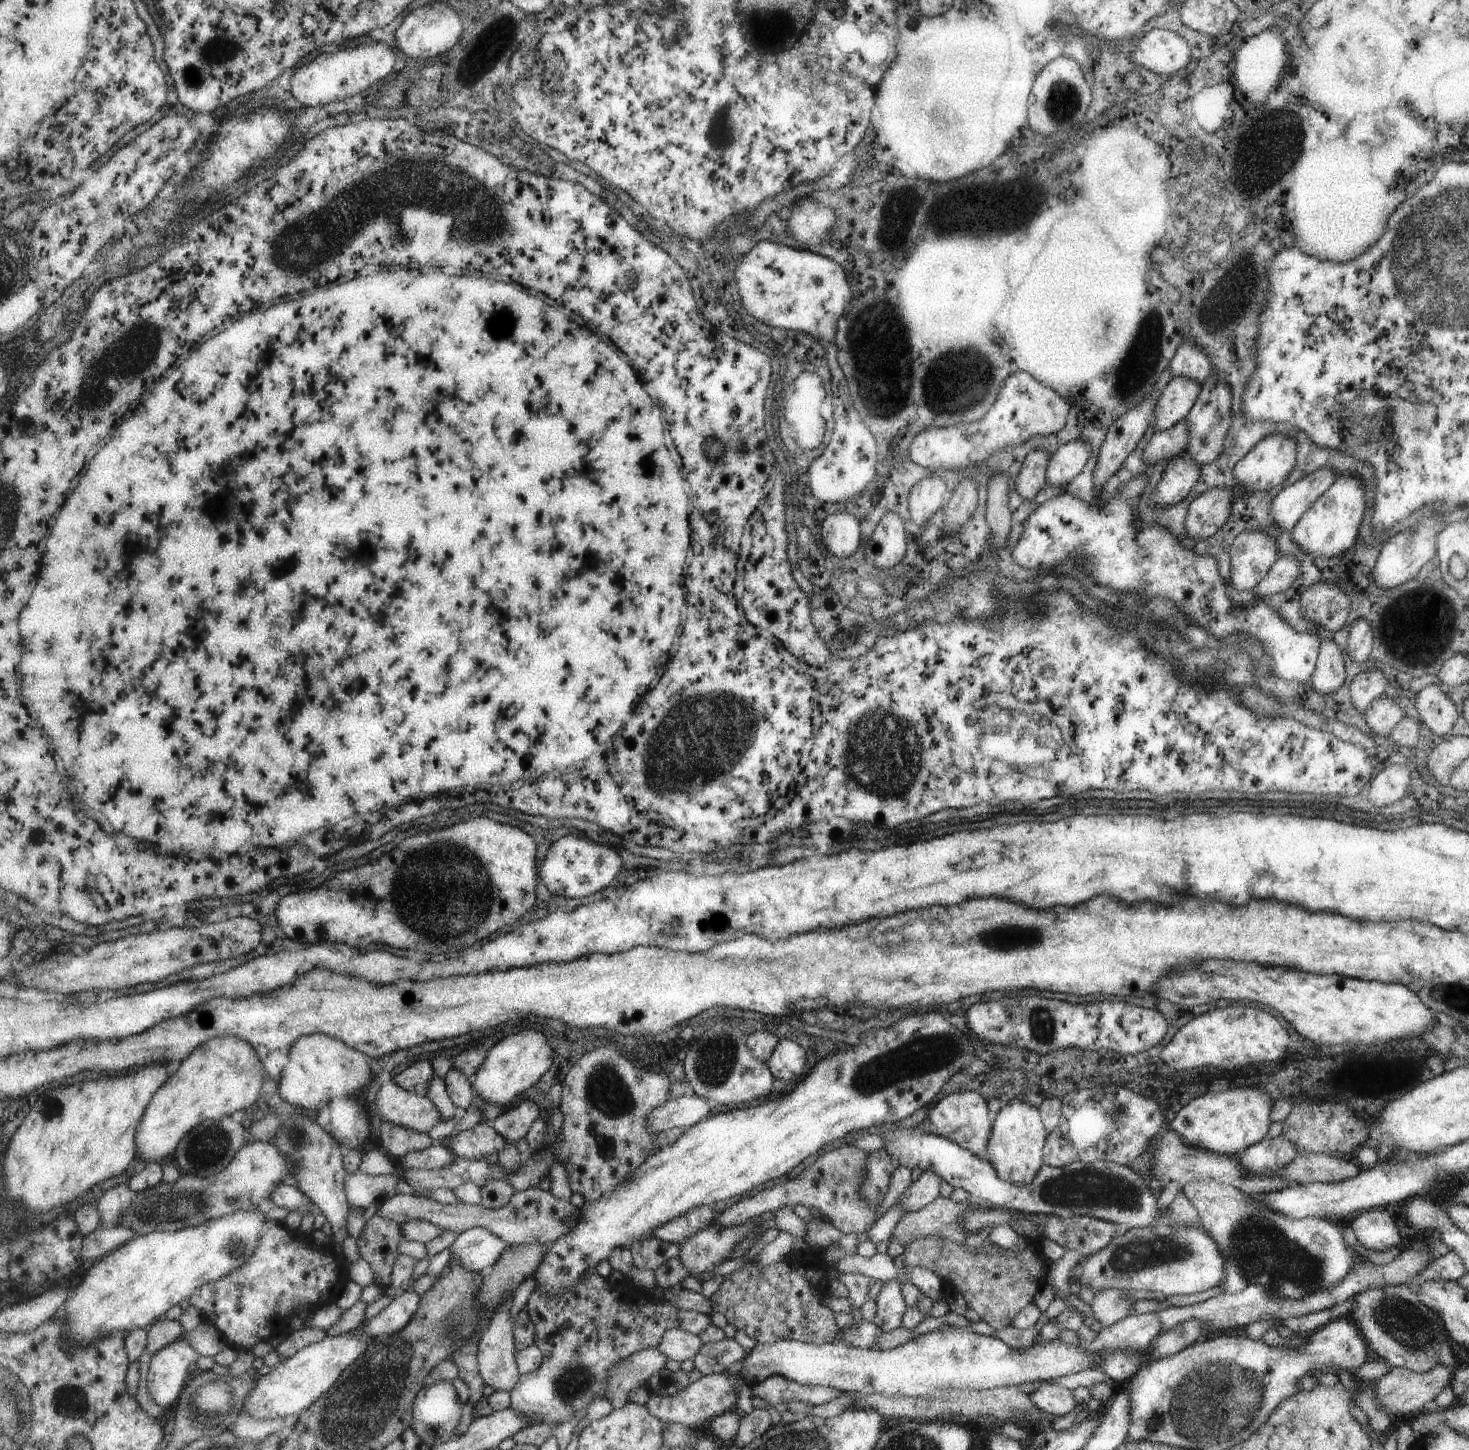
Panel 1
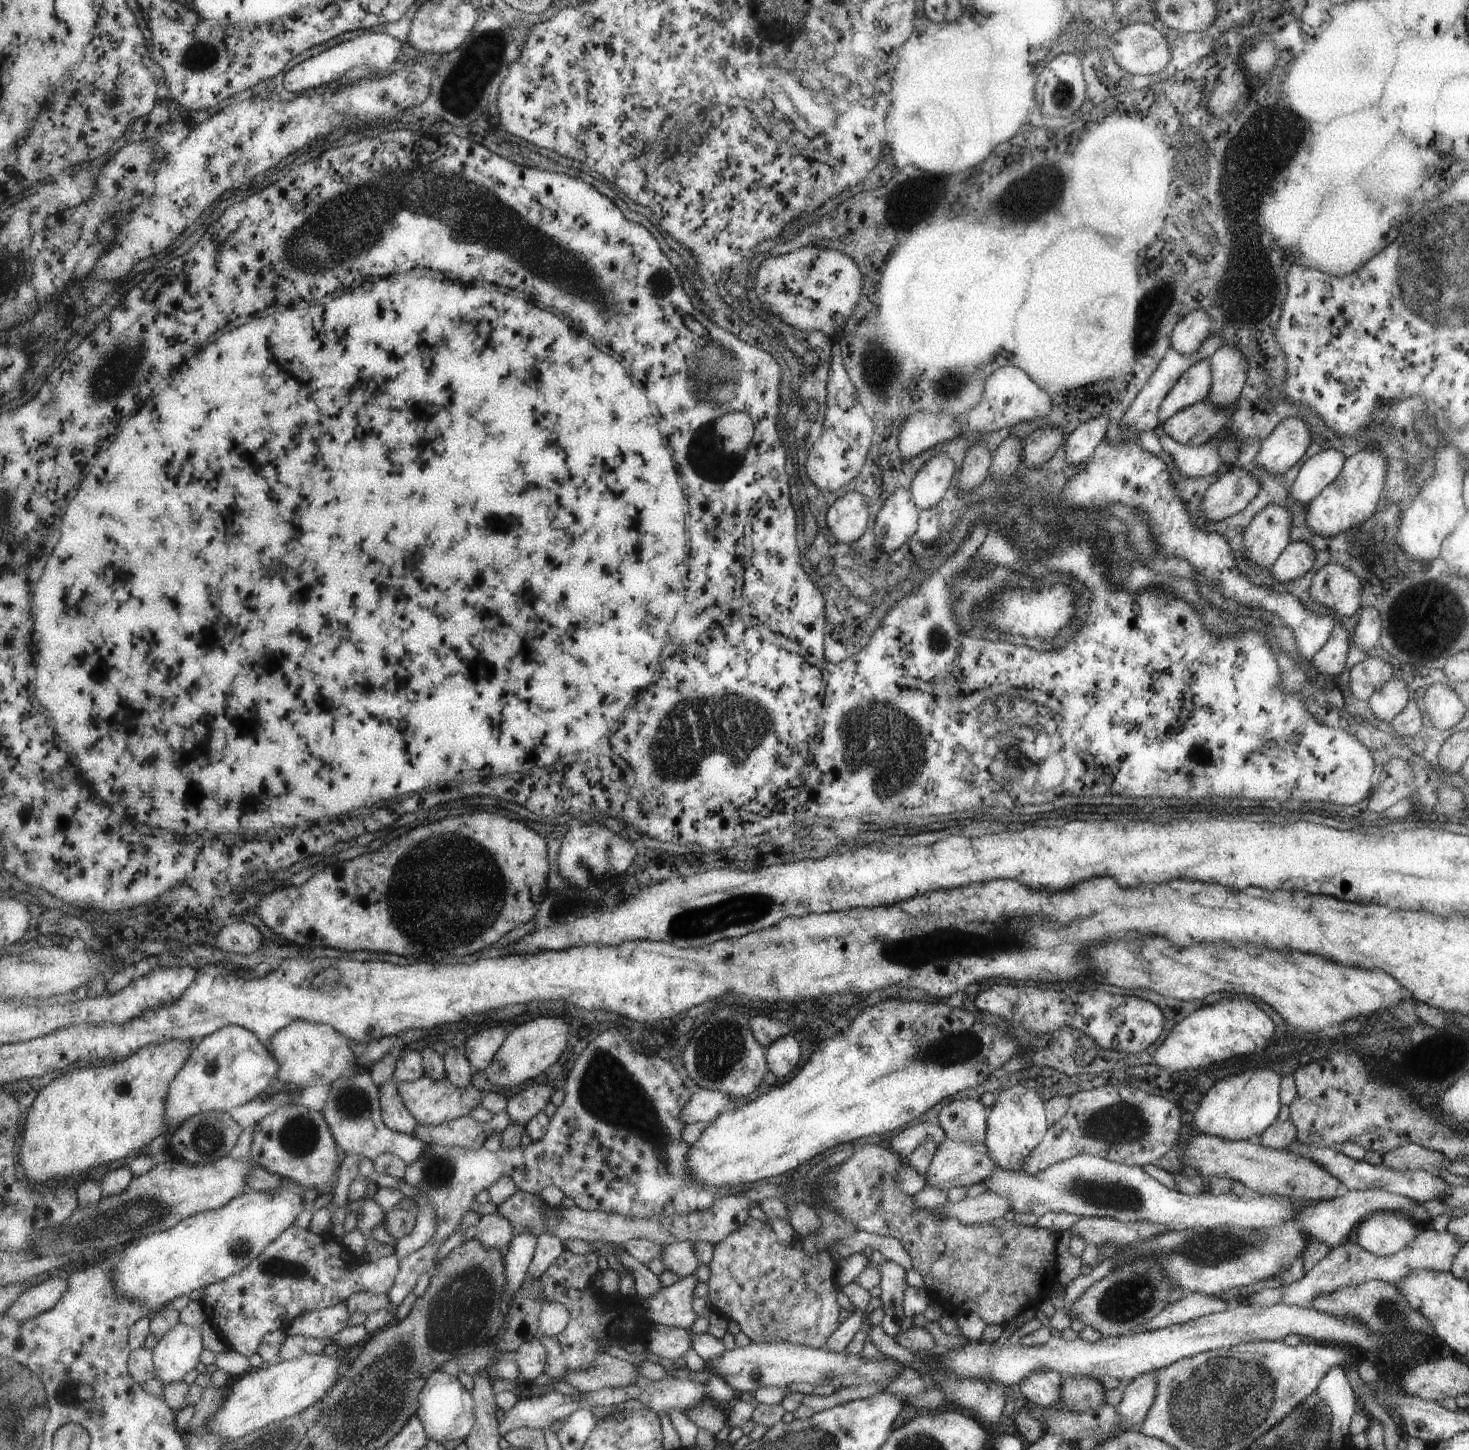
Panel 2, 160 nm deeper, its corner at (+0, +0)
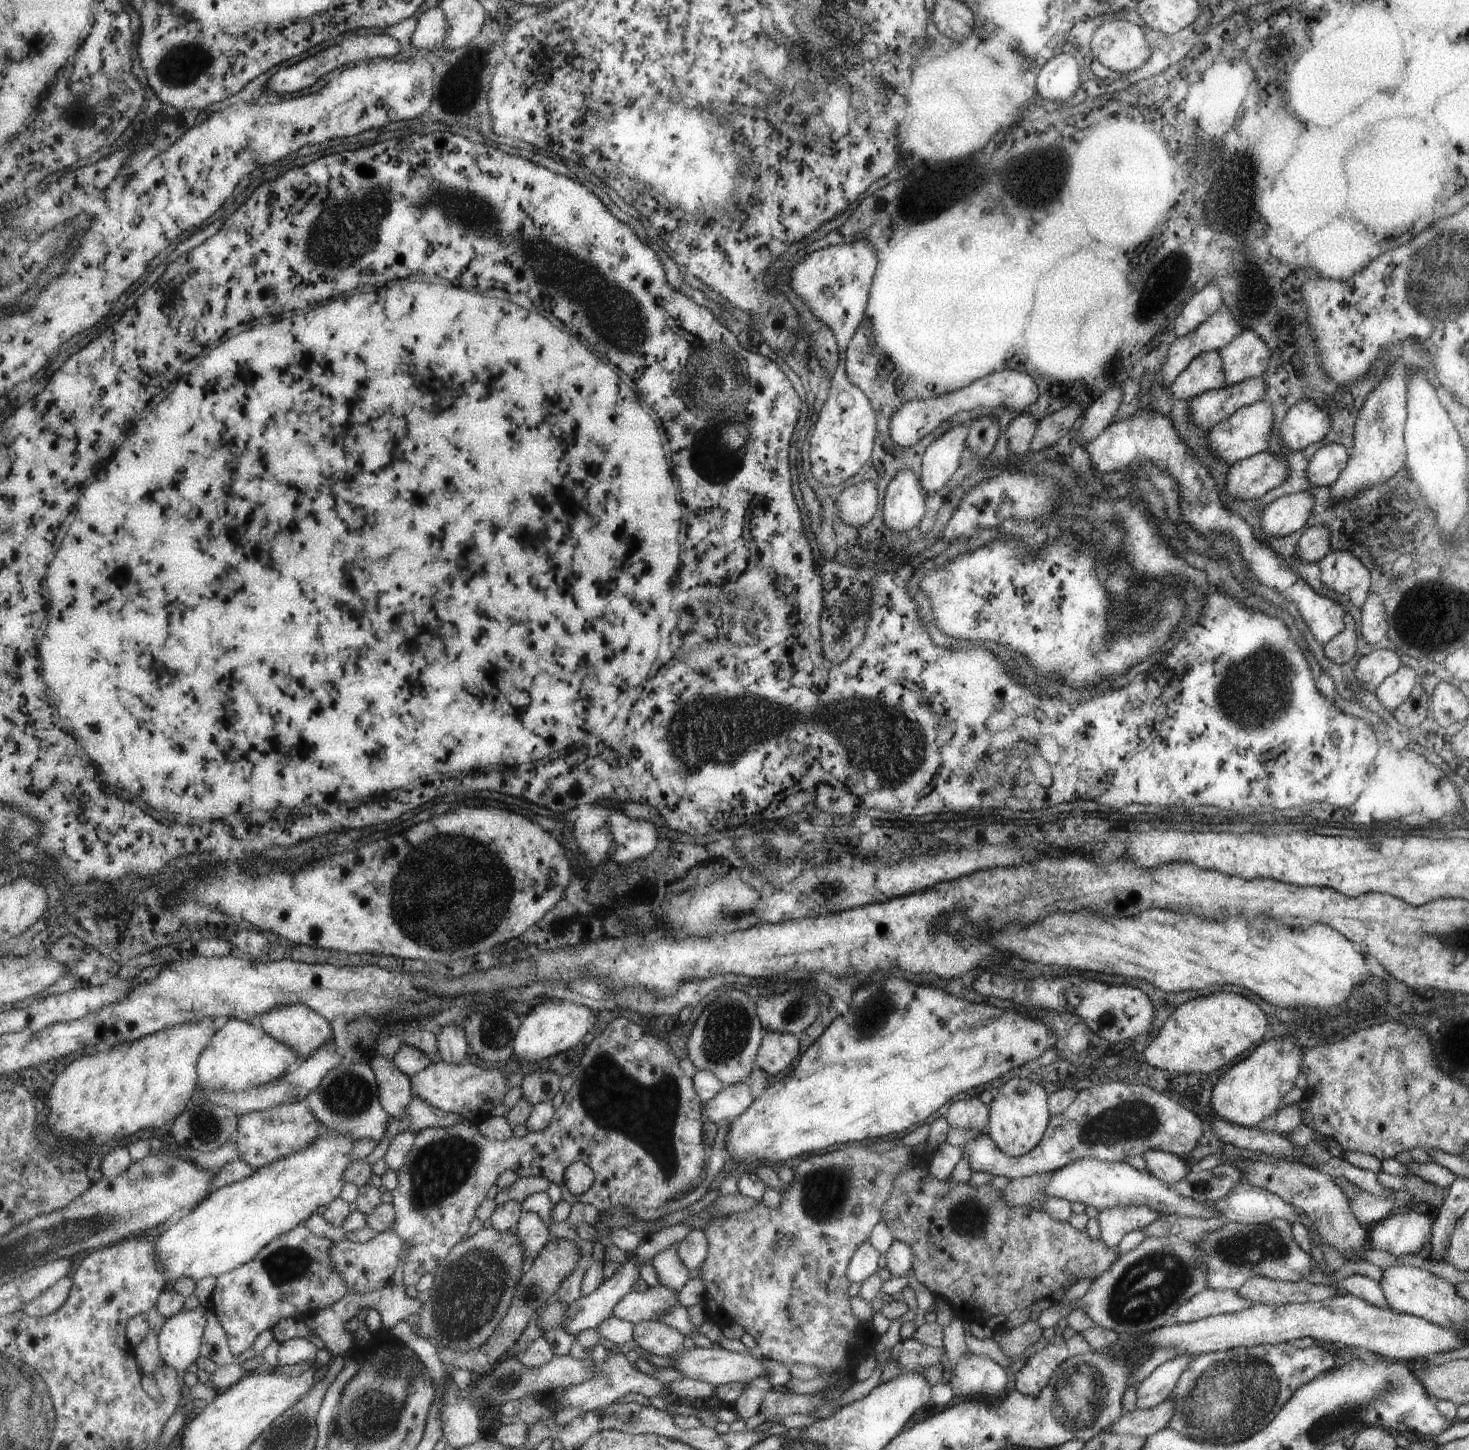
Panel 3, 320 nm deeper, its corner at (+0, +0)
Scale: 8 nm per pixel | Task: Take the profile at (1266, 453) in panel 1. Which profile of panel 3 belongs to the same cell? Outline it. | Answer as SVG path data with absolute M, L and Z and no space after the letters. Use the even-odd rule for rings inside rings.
M1299 400L1280 424L1278 432L1282 445L1292 451L1321 440L1331 428L1329 414L1311 400Z

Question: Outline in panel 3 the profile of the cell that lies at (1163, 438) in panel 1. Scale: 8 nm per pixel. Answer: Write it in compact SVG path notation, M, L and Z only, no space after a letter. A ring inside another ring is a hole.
M1247 377L1228 387L1207 389L1189 400L1190 419L1195 426L1209 432L1214 424L1226 419L1238 408L1261 401L1265 387L1261 377Z

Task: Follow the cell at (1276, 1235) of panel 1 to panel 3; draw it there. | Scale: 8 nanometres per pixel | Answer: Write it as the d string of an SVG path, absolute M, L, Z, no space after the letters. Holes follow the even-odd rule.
M1151 1149L1143 1153L1143 1160L1146 1162L1145 1171L1149 1172L1162 1183L1174 1183L1183 1178L1188 1171L1185 1161L1177 1155Z

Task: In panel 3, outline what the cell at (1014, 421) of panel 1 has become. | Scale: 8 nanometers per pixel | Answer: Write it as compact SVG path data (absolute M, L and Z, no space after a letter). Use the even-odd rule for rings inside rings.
M999 370L995 374L974 381L969 386L955 390L955 392L933 396L933 398L921 400L921 402L919 400L903 402L895 410L895 416L891 416L891 440L895 440L895 444L899 444L899 446L911 446L923 435L929 434L941 422L957 414L957 412L971 410L977 406L985 406L987 408L1003 407L1019 413L1022 408L1033 403L1035 398L1037 398L1037 388L1029 376L1013 372L1013 370Z

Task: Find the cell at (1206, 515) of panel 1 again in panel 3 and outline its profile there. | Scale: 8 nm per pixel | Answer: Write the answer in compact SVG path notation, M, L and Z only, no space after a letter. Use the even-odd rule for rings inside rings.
M1269 451L1234 462L1227 471L1227 492L1233 498L1259 498L1287 476L1288 462Z

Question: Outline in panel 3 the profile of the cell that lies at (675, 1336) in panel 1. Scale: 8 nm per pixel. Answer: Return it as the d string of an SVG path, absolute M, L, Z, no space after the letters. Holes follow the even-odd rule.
M657 1319L641 1321L635 1325L634 1341L648 1353L673 1355L683 1346L685 1335L679 1329Z

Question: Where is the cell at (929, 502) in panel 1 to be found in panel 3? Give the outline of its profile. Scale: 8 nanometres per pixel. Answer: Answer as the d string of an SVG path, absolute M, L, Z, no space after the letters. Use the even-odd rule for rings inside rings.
M961 423L935 437L923 451L921 460L921 490L935 493L951 478L966 447L969 424Z

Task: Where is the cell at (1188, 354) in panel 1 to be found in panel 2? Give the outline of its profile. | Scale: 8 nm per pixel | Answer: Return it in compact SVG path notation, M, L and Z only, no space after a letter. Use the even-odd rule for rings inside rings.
M1201 308L1195 312L1188 312L1174 327L1170 336L1170 346L1177 352L1191 354L1210 333L1211 323L1210 316Z

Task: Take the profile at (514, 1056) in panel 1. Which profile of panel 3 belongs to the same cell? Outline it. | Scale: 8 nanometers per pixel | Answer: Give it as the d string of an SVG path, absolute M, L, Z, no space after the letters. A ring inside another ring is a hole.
M551 1000L543 1001L539 1003L529 1014L523 1017L523 1022L516 1036L514 1058L520 1061L520 1064L527 1062L539 1062L543 1058L549 1058L553 1054L559 1054L577 1046L593 1030L593 1026L597 1024L597 1012L587 1008L587 1006L581 1006L581 1004L575 1004L575 1002L569 1002L565 1000Z

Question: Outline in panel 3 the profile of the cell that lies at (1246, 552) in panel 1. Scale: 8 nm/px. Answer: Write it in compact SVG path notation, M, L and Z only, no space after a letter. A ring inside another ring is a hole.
M1297 491L1276 498L1261 514L1261 528L1265 537L1285 536L1295 532L1307 522L1313 508L1313 497L1309 491Z

